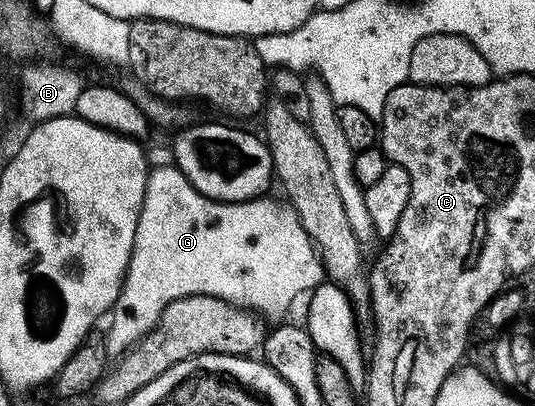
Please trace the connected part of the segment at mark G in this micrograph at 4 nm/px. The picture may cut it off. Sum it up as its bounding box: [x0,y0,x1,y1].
[104,164,324,355]

